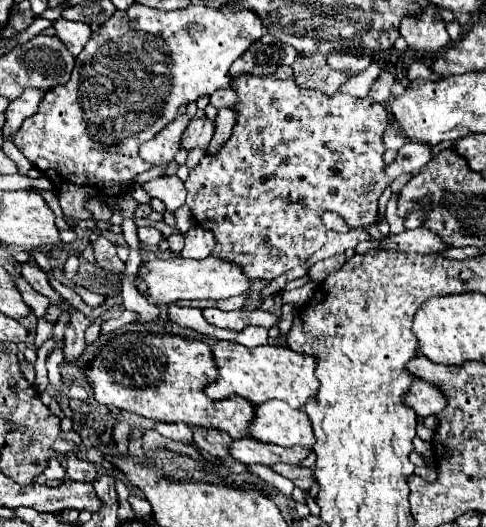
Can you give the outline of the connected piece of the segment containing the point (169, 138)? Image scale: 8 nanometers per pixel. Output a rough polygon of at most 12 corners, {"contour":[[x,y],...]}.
{"contour":[[175,118],[155,138],[139,146],[153,166],[175,160],[179,138],[189,124]]}

